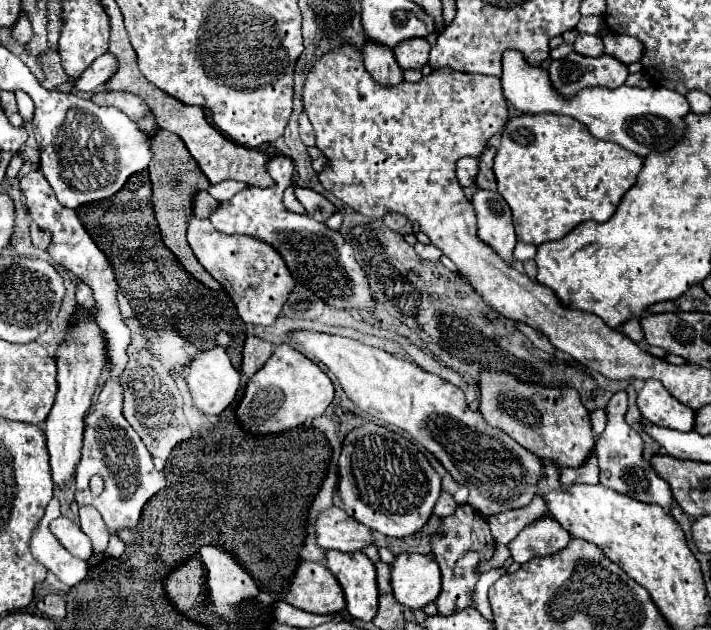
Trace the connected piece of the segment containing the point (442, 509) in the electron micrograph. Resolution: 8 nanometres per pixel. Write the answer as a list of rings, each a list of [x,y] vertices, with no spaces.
[[[442,492],[436,506],[434,506],[434,514],[440,518],[446,518],[446,516],[452,516],[456,508],[458,508],[458,504],[454,502],[454,498],[448,492]]]

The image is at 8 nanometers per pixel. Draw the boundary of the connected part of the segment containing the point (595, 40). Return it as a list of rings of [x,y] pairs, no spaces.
[[[578,34],[576,42],[574,42],[574,52],[584,54],[584,56],[600,56],[604,52],[602,38],[590,36],[590,34]]]

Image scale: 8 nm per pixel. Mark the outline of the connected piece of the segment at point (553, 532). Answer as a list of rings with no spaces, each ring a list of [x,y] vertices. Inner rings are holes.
[[[544,516],[534,524],[526,526],[514,540],[508,544],[514,562],[528,562],[538,556],[552,556],[570,544],[572,536],[566,532],[558,520]]]

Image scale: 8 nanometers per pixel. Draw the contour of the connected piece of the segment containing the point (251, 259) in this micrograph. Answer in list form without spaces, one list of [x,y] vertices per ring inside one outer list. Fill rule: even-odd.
[[[190,218],[188,222],[188,244],[192,246],[198,262],[230,294],[244,322],[262,324],[262,326],[274,324],[290,292],[294,290],[296,282],[292,280],[292,274],[288,272],[284,258],[270,244],[264,244],[254,236],[228,236],[216,232],[212,230],[210,220],[200,220],[200,218]],[[256,262],[264,262],[262,272],[256,270]]]

